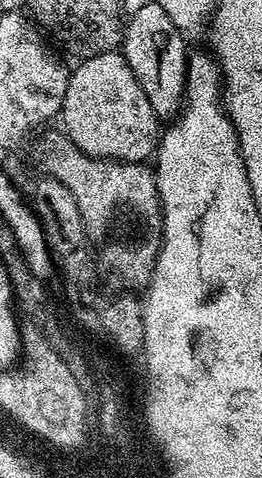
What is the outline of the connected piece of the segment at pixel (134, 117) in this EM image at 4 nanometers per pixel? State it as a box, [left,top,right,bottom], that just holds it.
[59,52,159,162]

